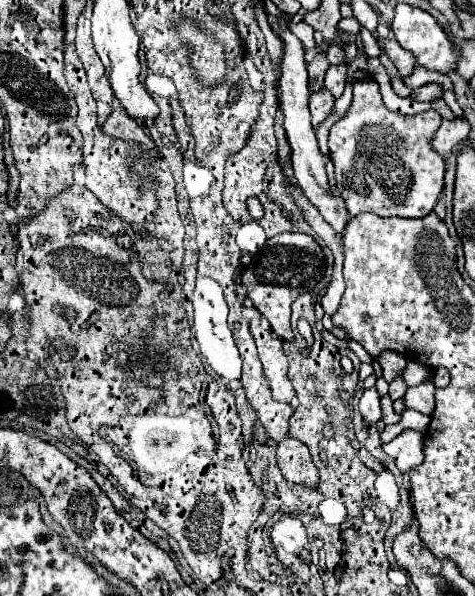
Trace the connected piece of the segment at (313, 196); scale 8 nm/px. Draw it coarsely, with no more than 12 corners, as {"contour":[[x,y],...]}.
{"contour":[[300,39],[284,41],[280,109],[294,175],[308,201],[342,235],[349,221],[330,189],[312,115]]}

